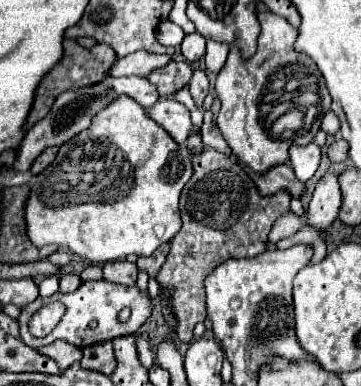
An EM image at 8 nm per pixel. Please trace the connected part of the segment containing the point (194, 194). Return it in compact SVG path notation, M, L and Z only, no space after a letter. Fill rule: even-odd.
M204 148L202 152L192 154L192 178L188 180L186 188L180 196L180 212L182 212L182 228L172 238L172 248L168 252L168 258L162 266L162 270L156 274L156 280L162 290L168 290L170 304L176 314L178 326L176 336L180 342L192 342L192 330L198 322L206 320L206 296L204 296L204 278L222 262L228 258L252 258L266 250L268 232L272 224L286 216L290 212L290 196L286 192L280 192L278 196L260 196L254 182L246 174L246 170L238 162L230 162L232 158L224 152L218 152L214 148Z

